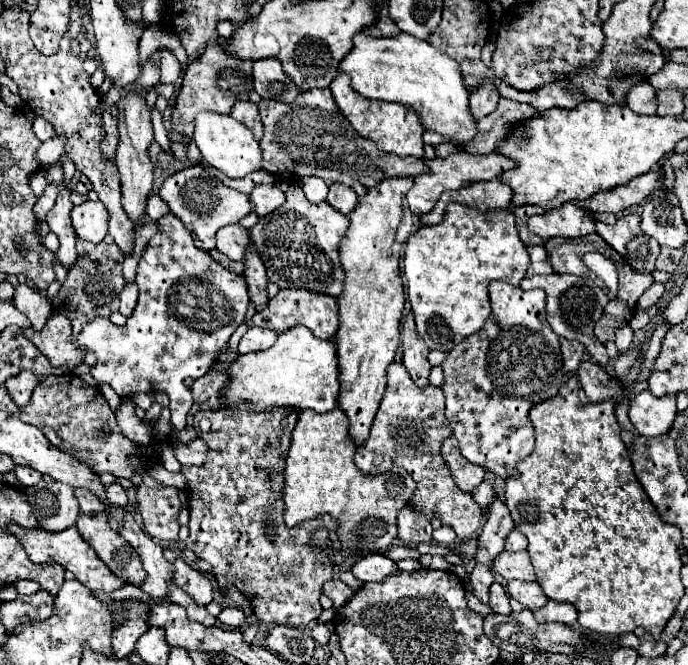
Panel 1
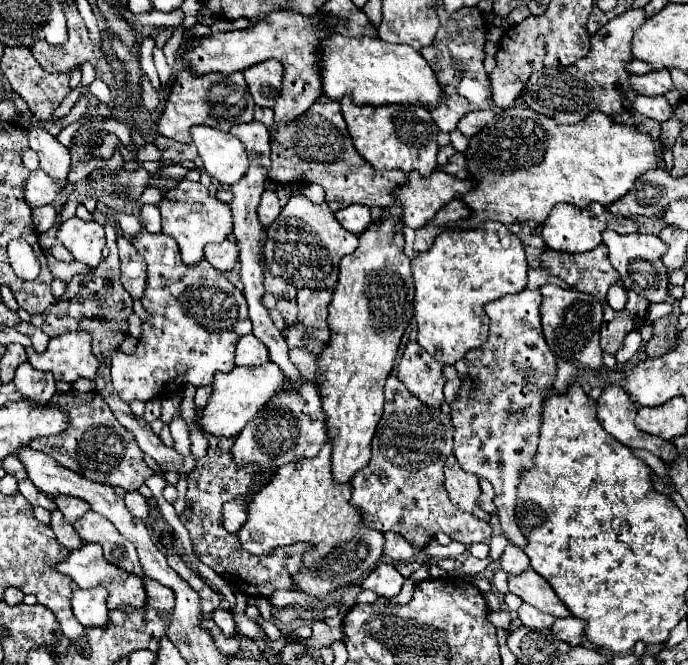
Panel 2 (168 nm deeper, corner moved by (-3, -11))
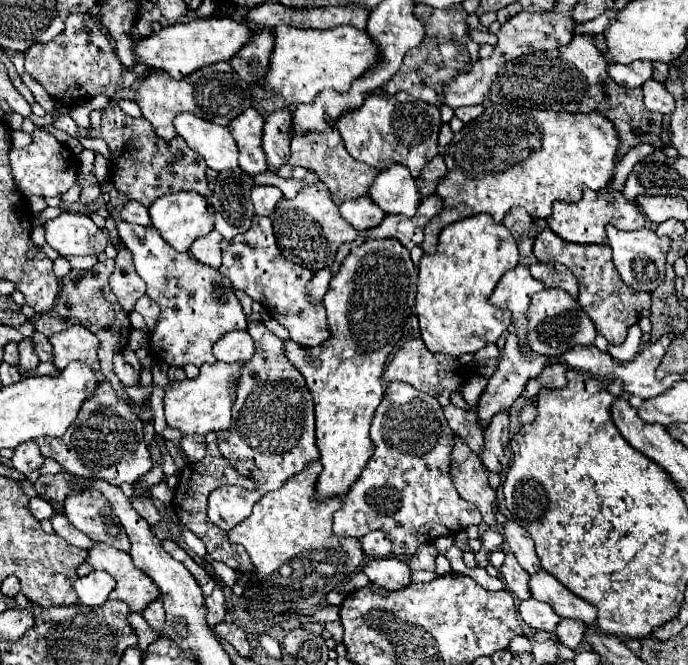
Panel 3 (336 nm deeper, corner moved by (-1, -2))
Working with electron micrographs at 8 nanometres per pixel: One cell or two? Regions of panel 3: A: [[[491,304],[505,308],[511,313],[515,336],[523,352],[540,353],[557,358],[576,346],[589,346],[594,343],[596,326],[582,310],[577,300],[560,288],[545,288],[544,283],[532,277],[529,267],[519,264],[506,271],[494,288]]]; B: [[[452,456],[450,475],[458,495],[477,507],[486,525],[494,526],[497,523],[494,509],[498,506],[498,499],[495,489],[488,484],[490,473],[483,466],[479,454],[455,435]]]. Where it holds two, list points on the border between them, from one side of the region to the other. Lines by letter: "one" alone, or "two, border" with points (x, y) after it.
A: two, border (545, 288), (536, 292), (530, 298), (525, 313), (525, 341), (531, 352)
B: one

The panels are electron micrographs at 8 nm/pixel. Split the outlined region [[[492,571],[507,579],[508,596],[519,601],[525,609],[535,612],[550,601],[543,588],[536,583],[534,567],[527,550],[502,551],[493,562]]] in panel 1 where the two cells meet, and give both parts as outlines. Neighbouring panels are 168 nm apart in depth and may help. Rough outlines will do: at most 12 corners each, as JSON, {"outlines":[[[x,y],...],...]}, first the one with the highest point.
{"outlines":[[[527,550],[502,551],[492,571],[507,581],[536,581]],[[512,580],[508,596],[535,612],[550,600],[536,581]]]}

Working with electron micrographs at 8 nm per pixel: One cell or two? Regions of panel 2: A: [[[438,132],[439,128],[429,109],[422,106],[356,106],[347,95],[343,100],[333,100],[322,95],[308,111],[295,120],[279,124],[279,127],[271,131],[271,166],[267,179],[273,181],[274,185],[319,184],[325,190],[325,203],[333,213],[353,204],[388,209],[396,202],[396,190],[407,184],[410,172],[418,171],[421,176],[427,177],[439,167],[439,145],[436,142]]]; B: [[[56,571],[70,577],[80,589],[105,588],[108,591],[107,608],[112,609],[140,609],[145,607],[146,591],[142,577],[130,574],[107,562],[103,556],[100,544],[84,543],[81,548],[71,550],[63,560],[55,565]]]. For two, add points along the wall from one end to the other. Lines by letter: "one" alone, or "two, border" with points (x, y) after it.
A: two, border (339, 100), (340, 111), (354, 148), (378, 169), (399, 168), (407, 174)
B: one

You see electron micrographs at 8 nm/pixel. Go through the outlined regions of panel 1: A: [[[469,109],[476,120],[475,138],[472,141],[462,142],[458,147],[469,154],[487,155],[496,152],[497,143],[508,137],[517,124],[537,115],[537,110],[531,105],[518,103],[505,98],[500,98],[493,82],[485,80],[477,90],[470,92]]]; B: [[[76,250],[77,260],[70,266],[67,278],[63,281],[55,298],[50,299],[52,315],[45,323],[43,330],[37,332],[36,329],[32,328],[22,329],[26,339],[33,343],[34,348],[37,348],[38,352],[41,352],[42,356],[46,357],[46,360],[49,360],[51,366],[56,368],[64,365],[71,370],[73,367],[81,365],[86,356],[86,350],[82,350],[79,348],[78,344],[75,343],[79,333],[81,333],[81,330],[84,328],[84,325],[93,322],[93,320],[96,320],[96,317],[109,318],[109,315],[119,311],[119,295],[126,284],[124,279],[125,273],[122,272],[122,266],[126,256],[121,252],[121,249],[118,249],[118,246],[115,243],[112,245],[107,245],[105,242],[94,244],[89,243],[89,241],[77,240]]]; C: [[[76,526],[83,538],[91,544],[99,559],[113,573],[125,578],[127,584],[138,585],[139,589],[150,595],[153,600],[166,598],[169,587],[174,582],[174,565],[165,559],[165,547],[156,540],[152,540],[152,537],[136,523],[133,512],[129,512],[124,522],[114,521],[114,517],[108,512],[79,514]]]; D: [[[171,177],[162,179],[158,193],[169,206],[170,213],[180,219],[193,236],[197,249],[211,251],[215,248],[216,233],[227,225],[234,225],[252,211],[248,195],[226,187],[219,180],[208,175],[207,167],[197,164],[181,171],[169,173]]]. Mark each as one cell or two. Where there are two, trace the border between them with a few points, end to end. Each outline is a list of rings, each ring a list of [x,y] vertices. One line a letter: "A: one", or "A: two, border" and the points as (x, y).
A: two, border (500, 98), (497, 101), (496, 107), (490, 113), (476, 120)
B: two, border (52, 314), (61, 314), (68, 320), (74, 342)
C: two, border (109, 513), (107, 515), (108, 522), (138, 555), (145, 572), (140, 586)
D: one

